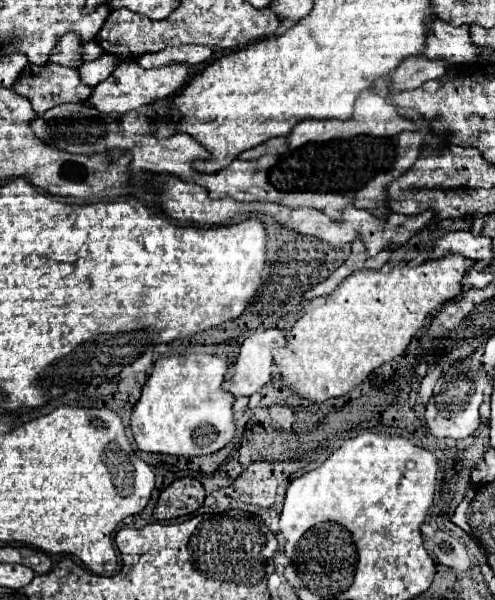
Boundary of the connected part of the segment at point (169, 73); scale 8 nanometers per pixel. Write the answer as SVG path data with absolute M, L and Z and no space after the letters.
M137 60L121 62L117 66L117 70L113 72L113 78L107 78L105 82L101 82L101 86L93 88L93 92L85 100L85 104L91 108L97 108L103 114L127 114L127 112L137 110L143 104L151 104L155 100L177 94L189 80L189 76L191 76L189 72L191 72L191 66L187 66L187 64L169 64L163 68L145 70L137 64Z

